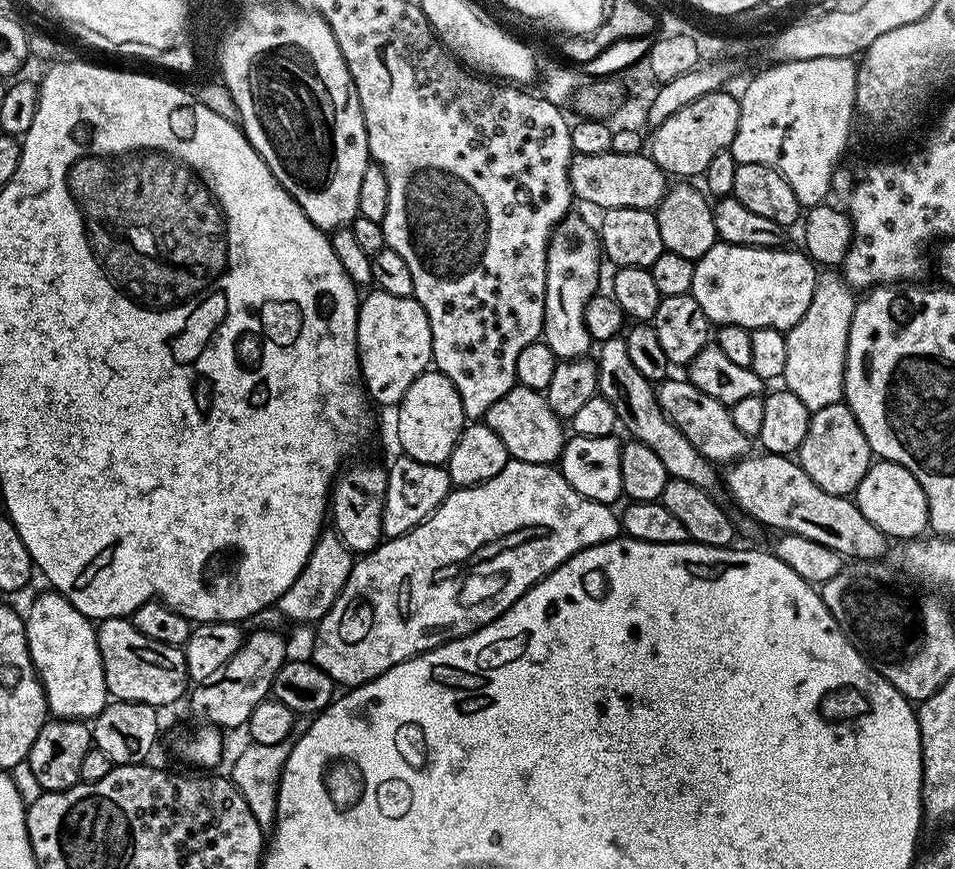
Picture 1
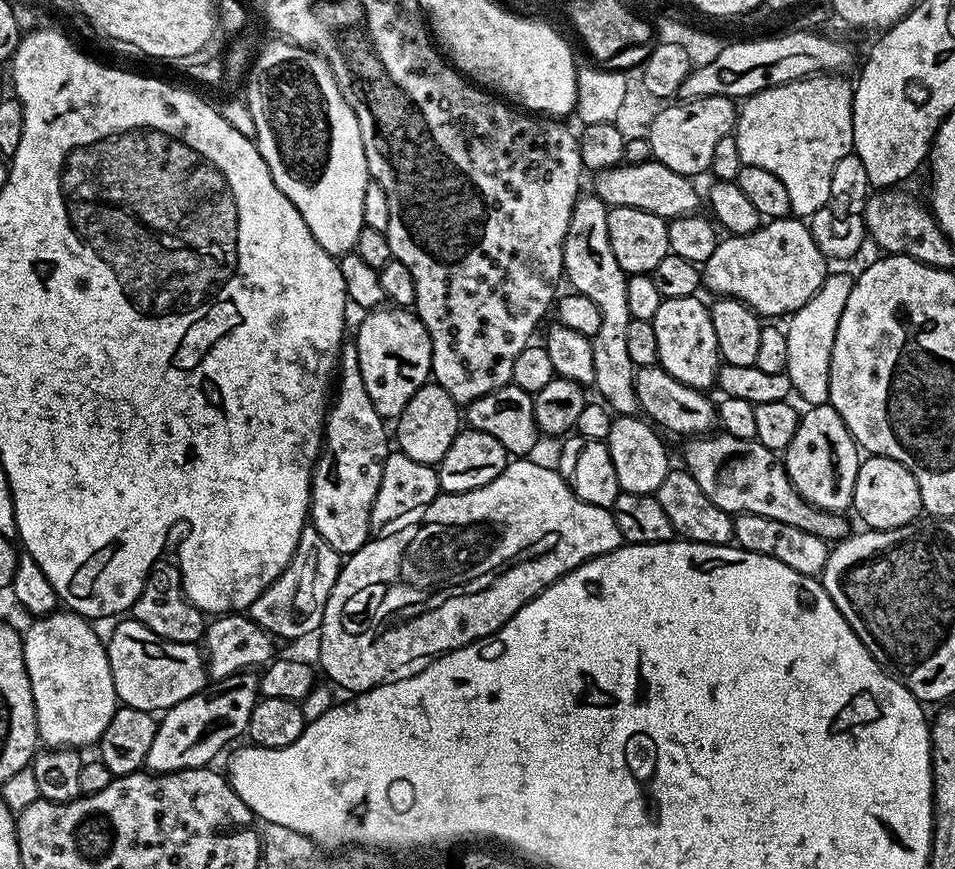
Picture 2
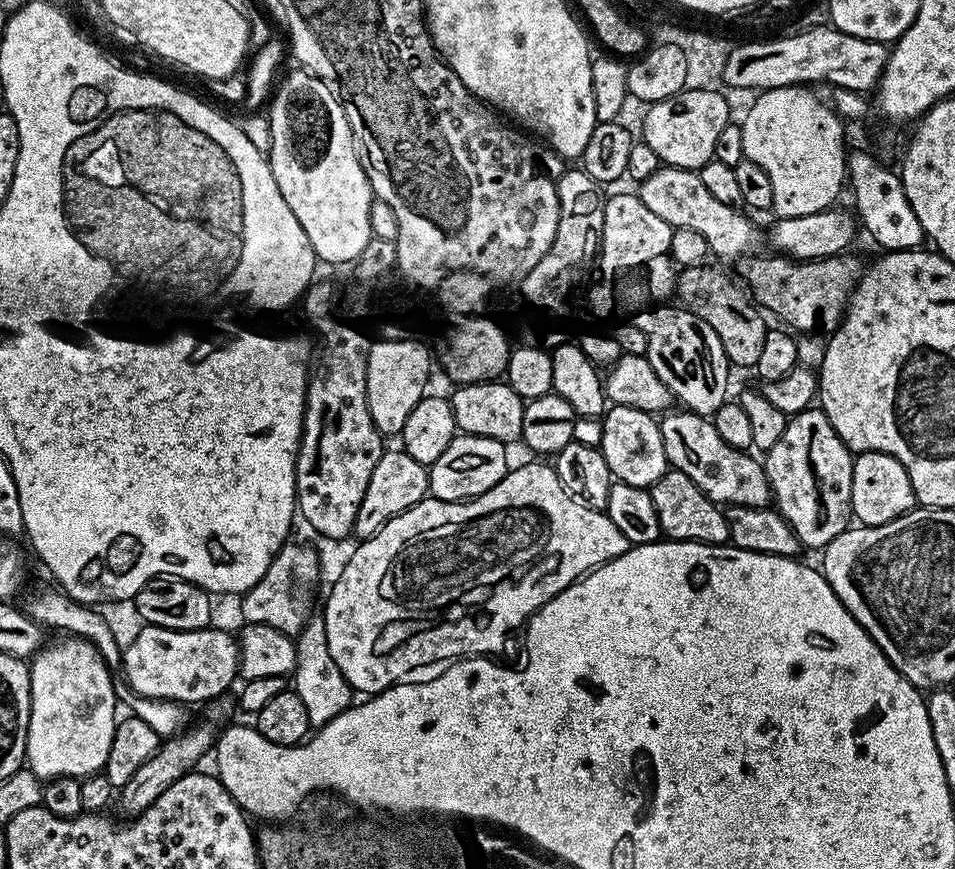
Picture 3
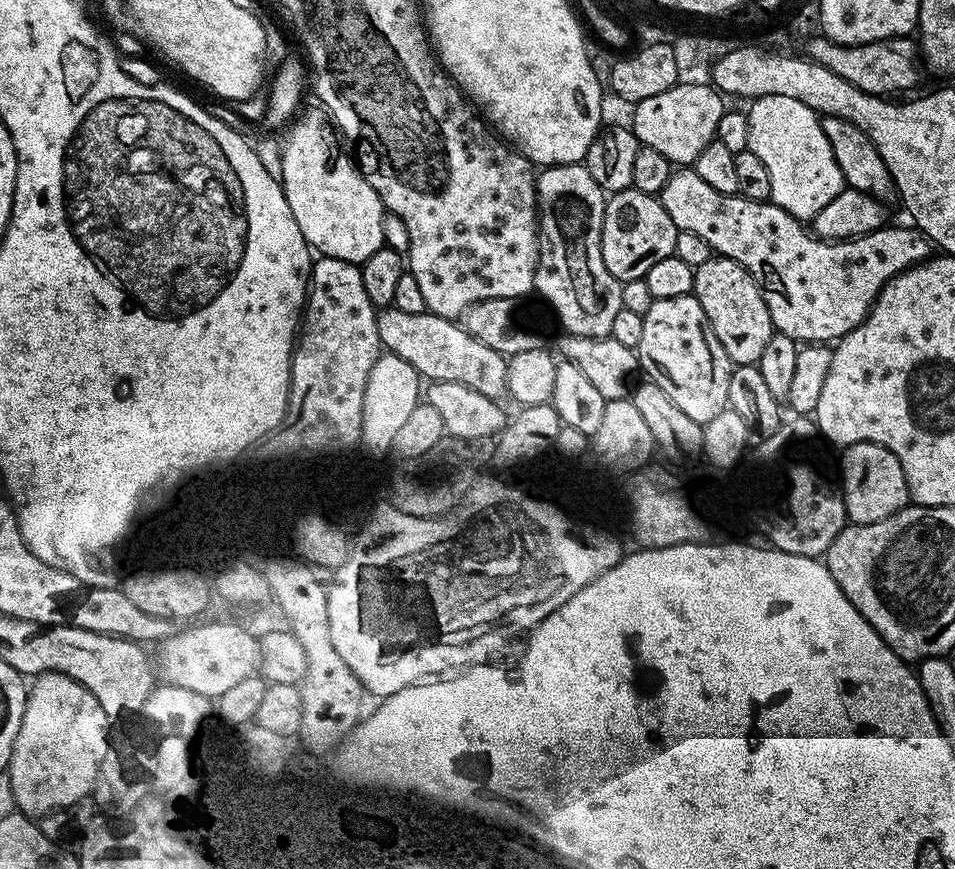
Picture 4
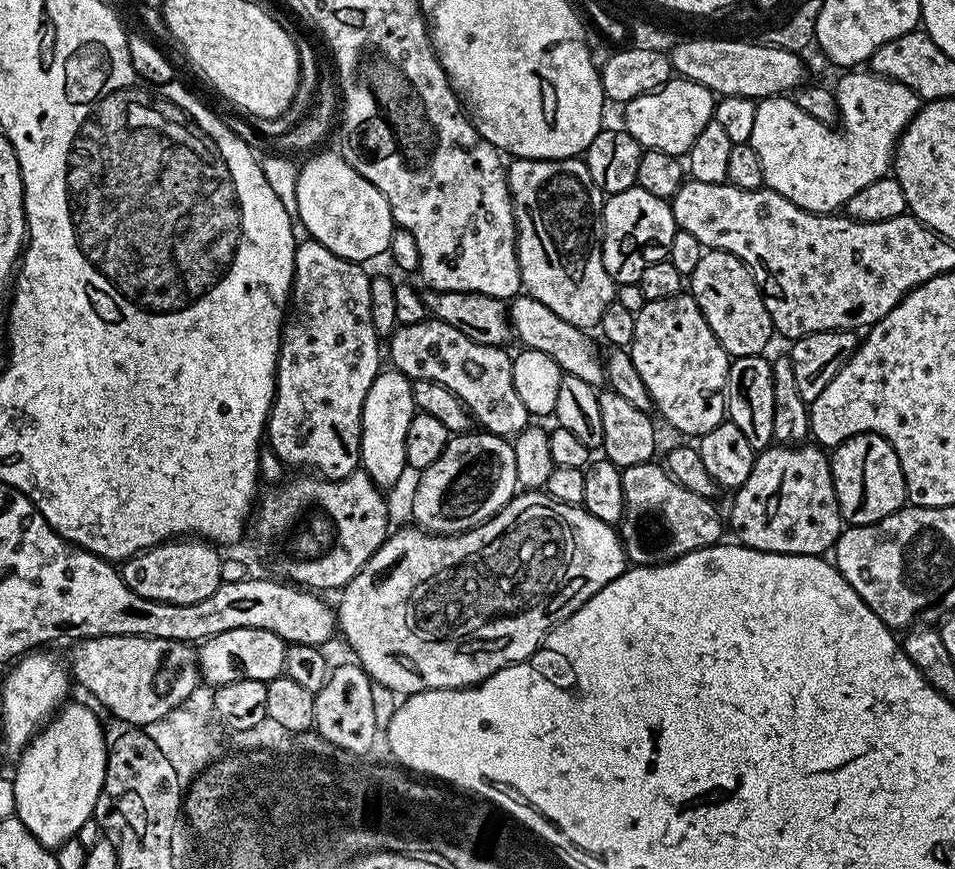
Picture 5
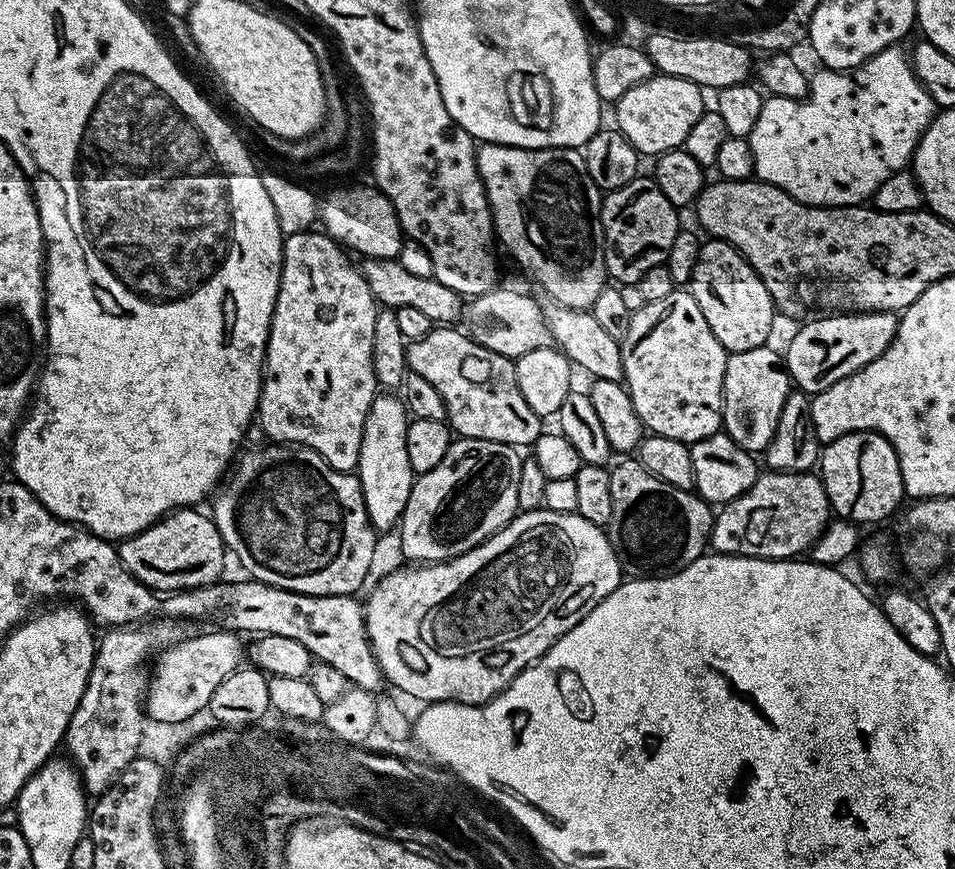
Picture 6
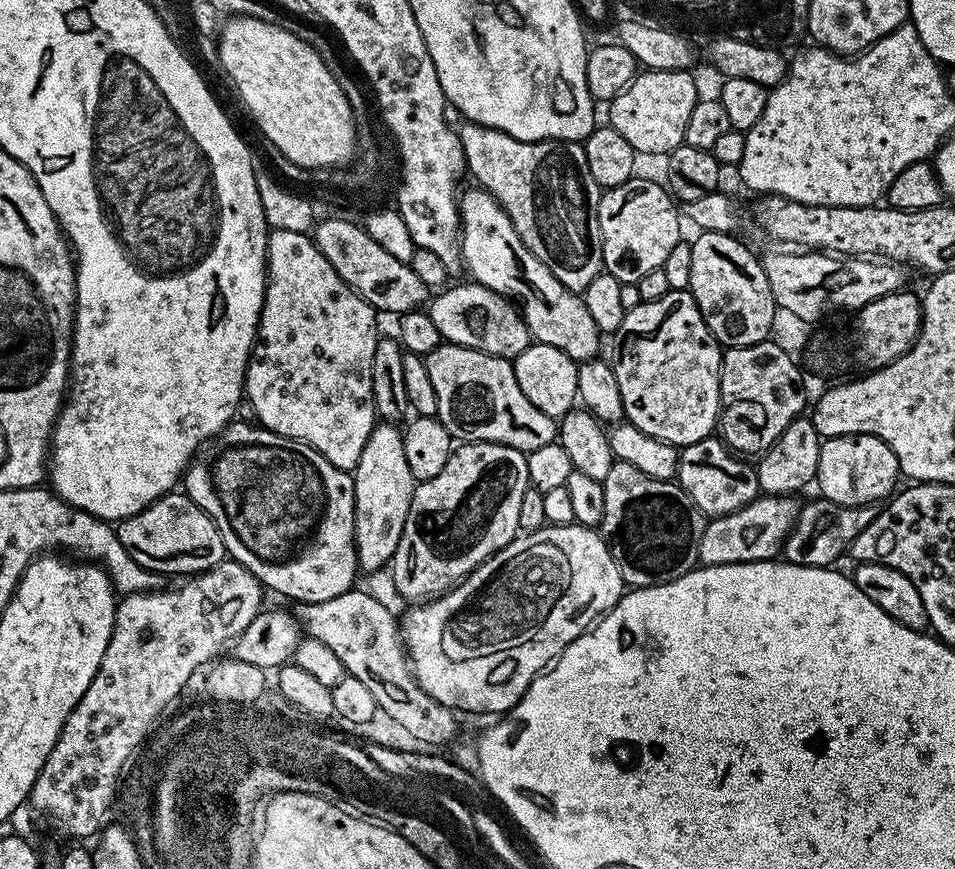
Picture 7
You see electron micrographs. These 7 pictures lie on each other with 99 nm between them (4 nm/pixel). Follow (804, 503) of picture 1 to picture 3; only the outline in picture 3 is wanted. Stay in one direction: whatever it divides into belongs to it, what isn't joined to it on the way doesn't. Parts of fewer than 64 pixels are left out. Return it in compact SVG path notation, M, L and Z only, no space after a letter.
M669 410L663 413L658 420L660 433L662 434L662 446L666 446L666 458L669 465L675 471L686 474L686 478L691 478L694 486L698 486L698 490L702 490L702 494L706 494L706 498L710 498L715 504L721 506L737 504L747 508L769 507L772 500L772 487L768 481L768 476L764 472L763 463L755 455L722 442L718 430L714 427L709 417L700 416L697 412L687 410L676 411Z

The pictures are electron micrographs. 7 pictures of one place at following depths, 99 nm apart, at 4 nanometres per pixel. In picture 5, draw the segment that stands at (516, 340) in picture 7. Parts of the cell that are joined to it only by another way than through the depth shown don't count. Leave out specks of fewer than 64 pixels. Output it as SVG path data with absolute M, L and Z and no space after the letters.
M521 294L515 299L511 301L510 304L510 323L512 326L512 330L515 336L515 339L518 341L521 340L521 345L524 348L533 348L534 350L542 350L542 354L550 354L550 358L554 358L554 362L558 362L558 366L560 367L561 373L566 376L573 376L574 378L582 378L582 382L586 382L590 385L590 387L599 389L601 385L605 383L606 380L606 360L605 357L602 355L600 356L600 352L596 349L596 344L594 341L591 340L589 333L585 331L583 328L579 328L578 326L570 326L570 322L566 322L566 318L558 318L558 314L554 314L554 310L550 310L550 306L542 306L542 302L538 302L532 296L527 294Z

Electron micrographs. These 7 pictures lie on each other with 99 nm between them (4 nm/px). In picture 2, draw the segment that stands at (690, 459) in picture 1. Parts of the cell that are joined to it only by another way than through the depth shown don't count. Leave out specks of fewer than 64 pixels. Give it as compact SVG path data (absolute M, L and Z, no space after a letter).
M595 194L581 195L570 214L570 226L564 239L564 276L569 280L571 291L580 292L598 310L602 316L602 324L598 326L598 334L591 337L594 354L595 391L600 391L599 399L613 413L622 416L637 415L640 403L632 385L634 365L630 358L630 350L626 350L626 330L633 320L630 306L626 303L626 282L629 273L618 266L618 258L614 258L614 250L610 250L610 234L608 233L608 209L599 196Z

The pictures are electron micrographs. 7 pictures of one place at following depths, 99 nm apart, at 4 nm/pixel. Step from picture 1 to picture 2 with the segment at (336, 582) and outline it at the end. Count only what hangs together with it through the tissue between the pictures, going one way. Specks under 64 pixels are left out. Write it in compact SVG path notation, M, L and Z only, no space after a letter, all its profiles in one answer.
M305 525L286 570L251 604L248 615L279 639L294 640L317 633L341 567L340 553L322 538L316 527Z

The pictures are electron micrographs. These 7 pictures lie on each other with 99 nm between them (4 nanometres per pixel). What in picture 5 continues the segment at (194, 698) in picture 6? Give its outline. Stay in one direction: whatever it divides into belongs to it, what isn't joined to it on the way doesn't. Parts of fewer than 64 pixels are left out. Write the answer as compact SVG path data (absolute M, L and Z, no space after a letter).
M95 636L79 641L72 652L70 676L76 680L101 704L109 708L128 726L145 726L156 723L183 709L188 699L196 692L196 683L201 683L197 653L192 644L183 644L170 638L150 638L149 636Z

